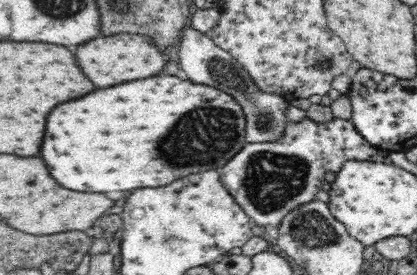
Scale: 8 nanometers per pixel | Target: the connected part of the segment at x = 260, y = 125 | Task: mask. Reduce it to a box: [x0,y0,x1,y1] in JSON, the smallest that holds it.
[178,26,290,143]

